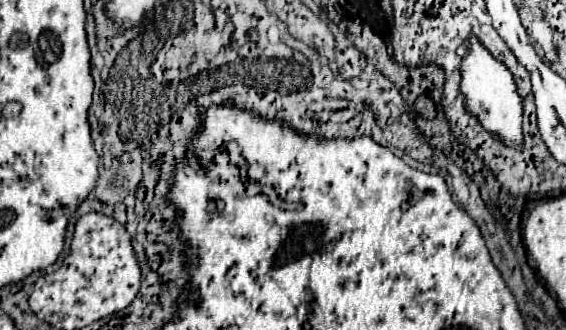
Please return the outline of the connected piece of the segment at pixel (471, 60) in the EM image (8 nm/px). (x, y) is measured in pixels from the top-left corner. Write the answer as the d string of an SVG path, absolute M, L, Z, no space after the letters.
M469 37L465 41L465 53L461 57L461 83L459 91L465 97L465 107L471 117L477 117L481 121L483 129L489 129L501 141L501 145L519 147L523 141L523 101L517 93L517 85L513 79L513 73L507 69L507 65L499 59L495 59L489 49L485 49L477 37Z

